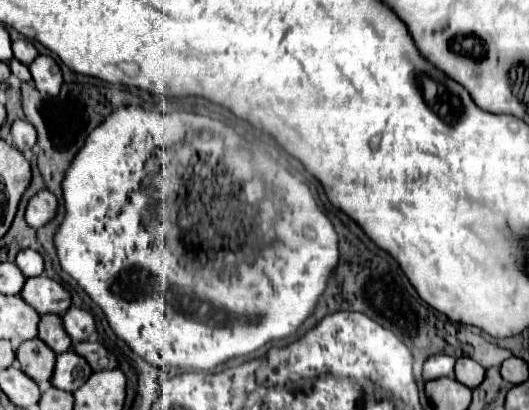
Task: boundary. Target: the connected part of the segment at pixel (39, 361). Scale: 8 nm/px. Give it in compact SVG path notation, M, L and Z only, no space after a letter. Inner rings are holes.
M32 338L20 344L16 348L16 362L20 364L20 370L24 370L24 374L40 384L40 388L50 386L56 354L40 338Z

